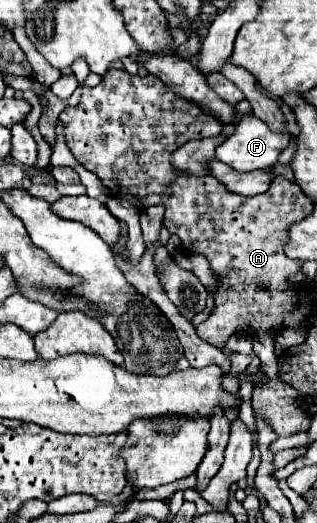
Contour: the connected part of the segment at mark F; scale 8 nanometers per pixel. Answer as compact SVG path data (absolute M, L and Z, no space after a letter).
M246 114L236 124L234 134L216 148L216 158L220 162L240 170L240 172L252 172L252 170L274 166L278 156L280 156L280 152L286 148L288 142L290 142L288 134L276 134L260 118L256 118L254 114Z

